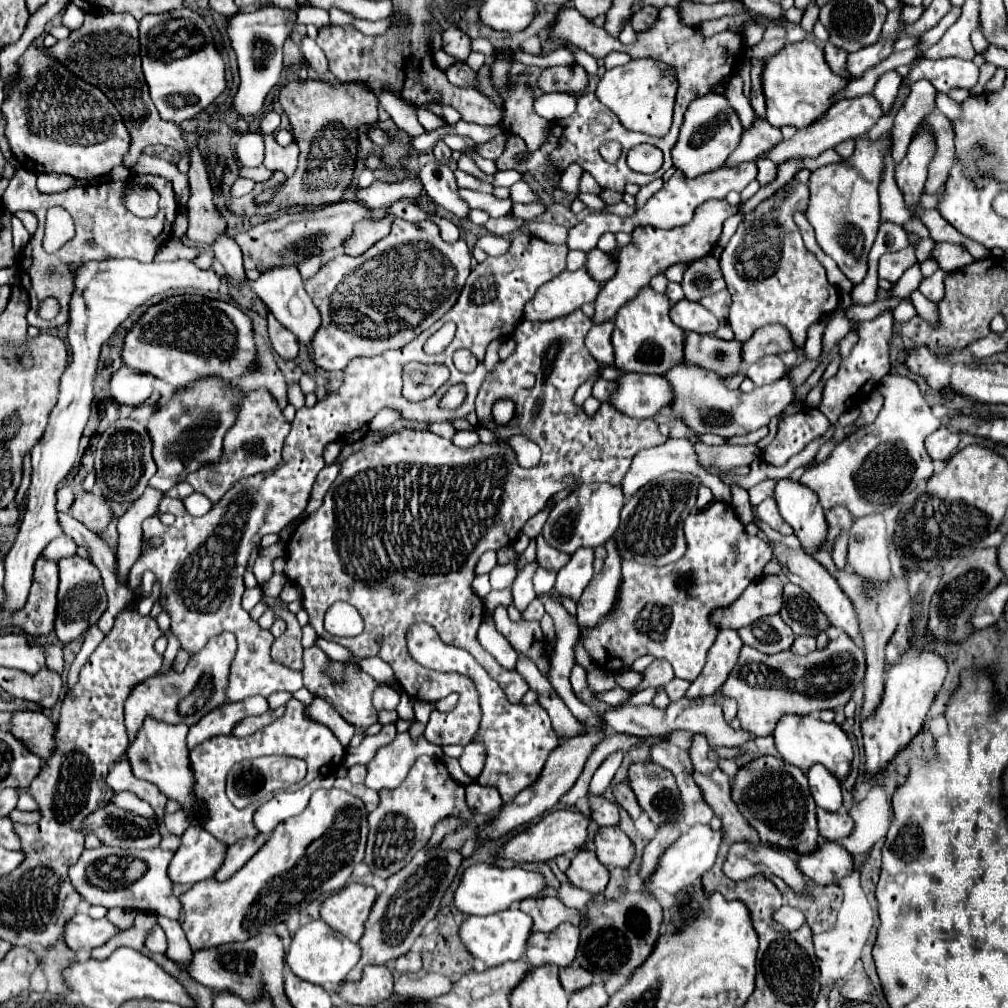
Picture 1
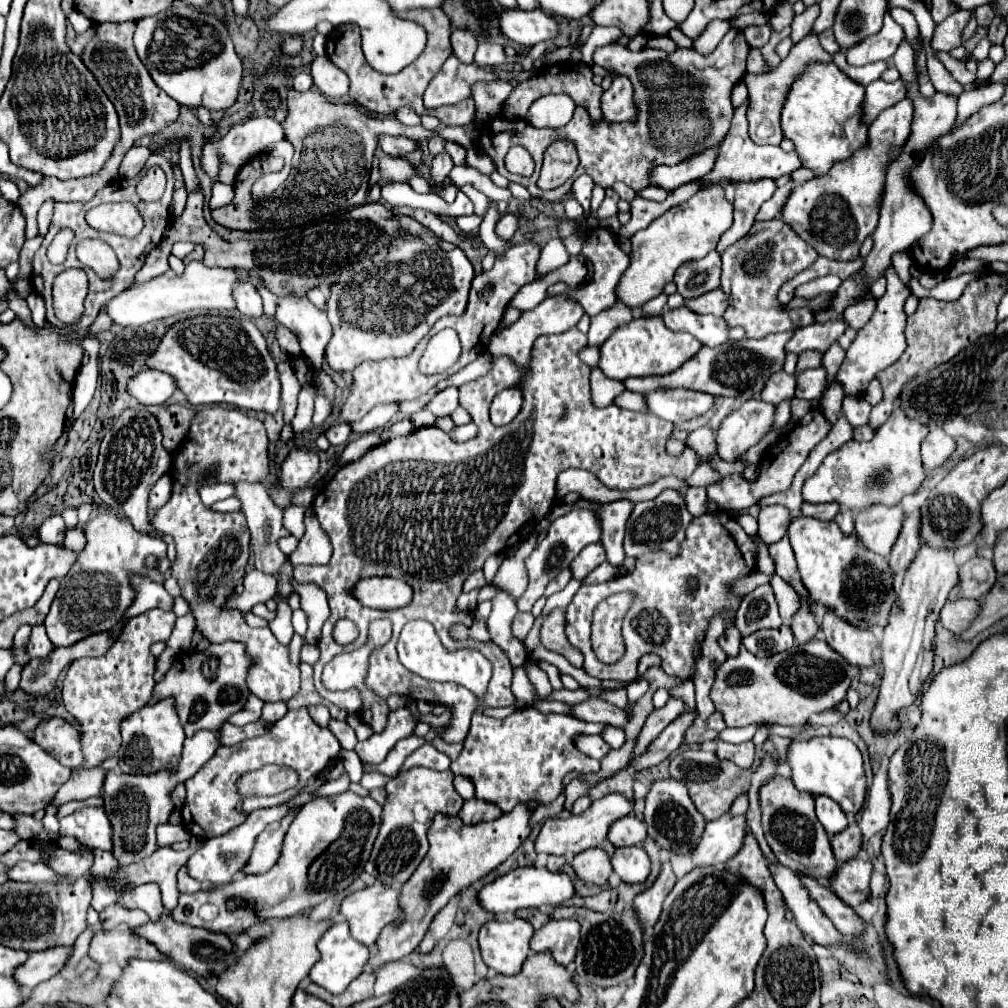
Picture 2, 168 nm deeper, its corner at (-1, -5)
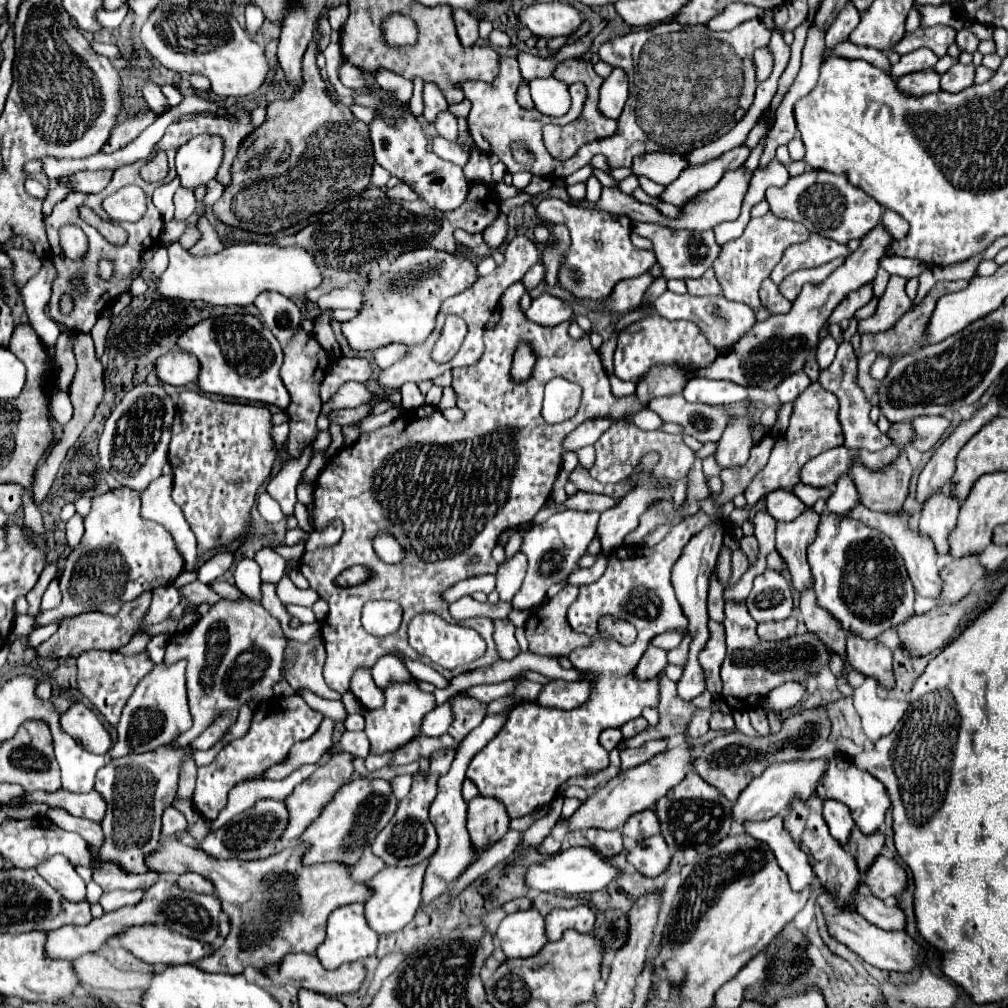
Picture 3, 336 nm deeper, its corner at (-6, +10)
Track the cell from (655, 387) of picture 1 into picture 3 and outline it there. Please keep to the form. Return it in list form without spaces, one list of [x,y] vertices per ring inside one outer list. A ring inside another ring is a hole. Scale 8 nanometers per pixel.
[[[694,377],[682,389],[686,401],[700,401],[708,405],[732,405],[748,401],[748,389],[732,381],[714,381],[706,377]]]

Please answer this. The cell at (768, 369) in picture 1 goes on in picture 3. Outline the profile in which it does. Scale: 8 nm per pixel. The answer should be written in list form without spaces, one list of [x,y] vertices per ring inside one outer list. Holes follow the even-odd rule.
[[[800,371],[800,373],[794,373],[794,375],[786,377],[786,379],[776,387],[776,393],[778,393],[778,397],[780,397],[782,403],[790,403],[790,401],[794,401],[798,395],[802,395],[804,389],[806,389],[810,383],[812,383],[812,381],[806,377],[806,373]]]

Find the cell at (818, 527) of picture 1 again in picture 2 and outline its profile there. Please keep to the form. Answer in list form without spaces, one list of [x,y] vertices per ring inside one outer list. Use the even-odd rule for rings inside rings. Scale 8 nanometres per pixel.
[[[803,514],[791,518],[787,536],[797,558],[801,580],[817,604],[833,608],[841,618],[859,628],[887,624],[889,610],[895,602],[887,558],[865,550],[855,536],[845,536],[835,522],[821,522]]]

